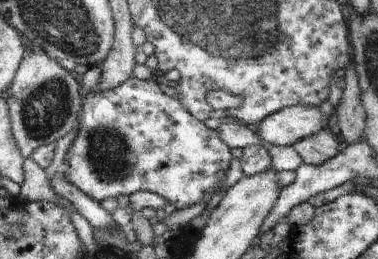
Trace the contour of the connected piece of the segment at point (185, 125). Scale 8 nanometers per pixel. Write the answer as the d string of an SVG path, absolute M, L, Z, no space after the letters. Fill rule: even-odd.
M132 77L117 89L87 93L76 136L61 168L71 185L99 203L104 199L116 200L122 195L130 197L148 191L164 197L176 210L188 210L188 207L204 201L220 183L229 182L228 169L234 157L231 148L220 138L218 129L208 129L206 123L185 107L184 102L176 96L170 97L161 88L156 81Z

